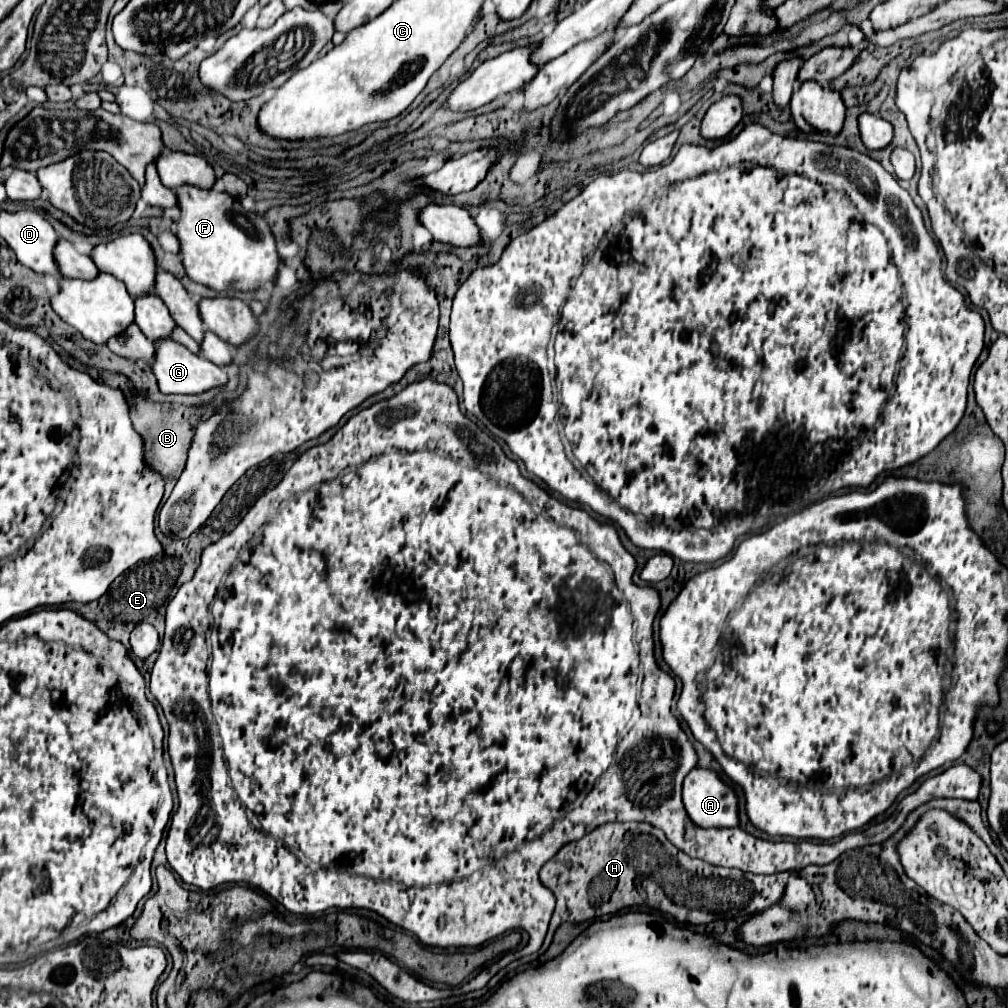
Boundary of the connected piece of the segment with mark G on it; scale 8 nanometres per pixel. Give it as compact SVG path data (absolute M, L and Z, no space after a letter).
M172 339L158 343L152 371L158 379L160 391L162 393L174 393L174 395L200 395L200 393L206 393L214 387L222 387L228 383L228 375L222 367L218 367L218 365L214 365L202 357L196 357L192 351L188 351L184 345L176 343Z

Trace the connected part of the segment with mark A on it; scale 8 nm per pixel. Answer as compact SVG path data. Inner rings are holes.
M694 767L684 779L682 799L684 799L684 807L690 815L690 819L694 819L700 827L704 827L704 829L738 827L738 799L736 799L736 793L714 771Z

